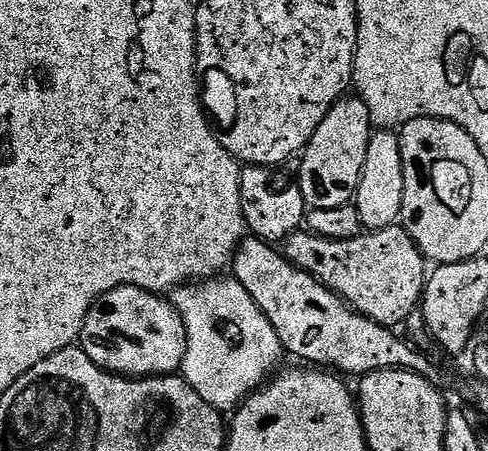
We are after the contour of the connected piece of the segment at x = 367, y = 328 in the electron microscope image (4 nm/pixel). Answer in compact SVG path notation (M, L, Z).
M253 236L243 238L234 254L232 278L248 290L248 294L259 305L264 316L271 321L272 328L275 329L279 340L282 341L282 349L287 355L295 354L296 357L306 361L303 363L317 364L322 368L333 368L343 375L361 376L371 374L373 370L411 370L414 374L427 378L435 386L445 387L445 376L424 355L417 354L404 339L397 338L394 335L397 333L391 327L381 326L371 318L357 314L337 294L333 294L324 283L317 282L308 272L304 272L299 266L290 263L285 253L278 251L277 254L274 250L277 249L271 243L264 241L263 238Z

